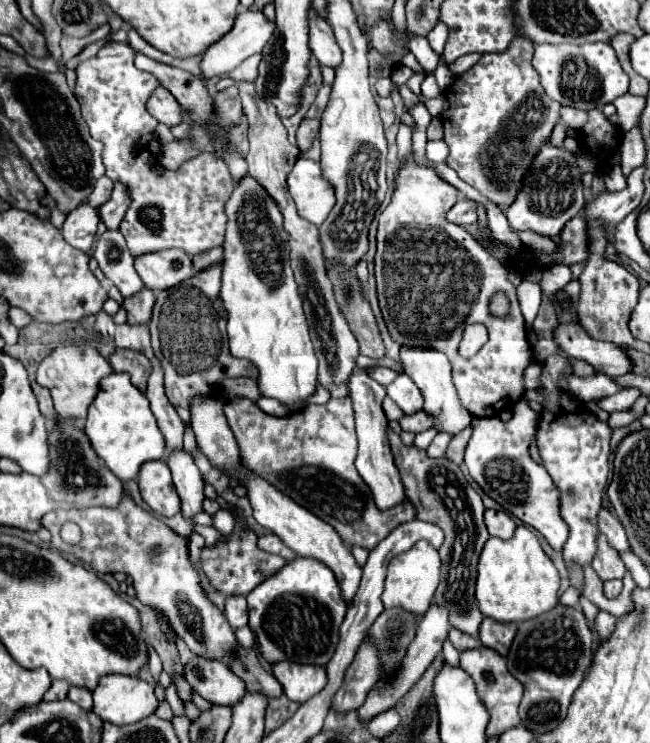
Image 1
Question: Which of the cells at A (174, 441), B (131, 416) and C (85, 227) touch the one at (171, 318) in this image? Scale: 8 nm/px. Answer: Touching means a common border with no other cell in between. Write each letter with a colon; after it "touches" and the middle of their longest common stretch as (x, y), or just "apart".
A: touches (164, 385)
B: apart
C: apart

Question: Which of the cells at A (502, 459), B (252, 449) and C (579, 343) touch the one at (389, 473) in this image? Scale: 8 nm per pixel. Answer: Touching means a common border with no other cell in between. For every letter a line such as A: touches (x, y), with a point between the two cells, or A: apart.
A: apart
B: touches (357, 470)
C: apart

